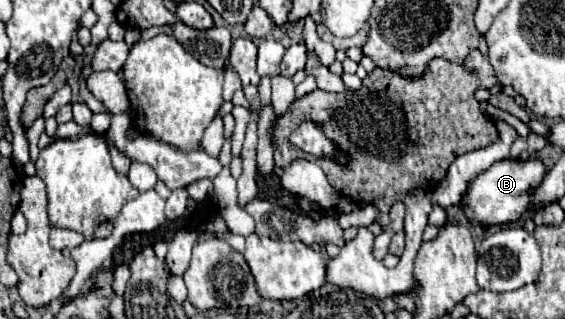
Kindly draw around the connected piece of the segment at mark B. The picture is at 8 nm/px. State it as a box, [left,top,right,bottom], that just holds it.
[461,159,545,225]

